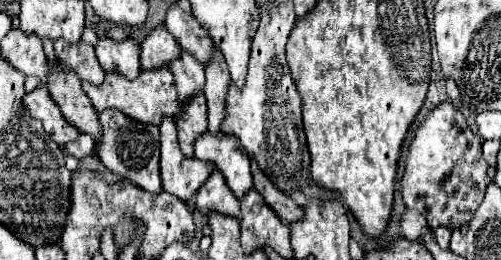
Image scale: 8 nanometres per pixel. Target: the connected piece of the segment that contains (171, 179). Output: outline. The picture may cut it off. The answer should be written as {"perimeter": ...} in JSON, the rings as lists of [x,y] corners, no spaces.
{"perimeter":[[[164,118],[164,122],[160,124],[160,144],[162,190],[188,202],[210,178],[214,166],[208,166],[208,162],[200,162],[198,158],[184,158],[178,146],[176,124],[172,118]]]}

